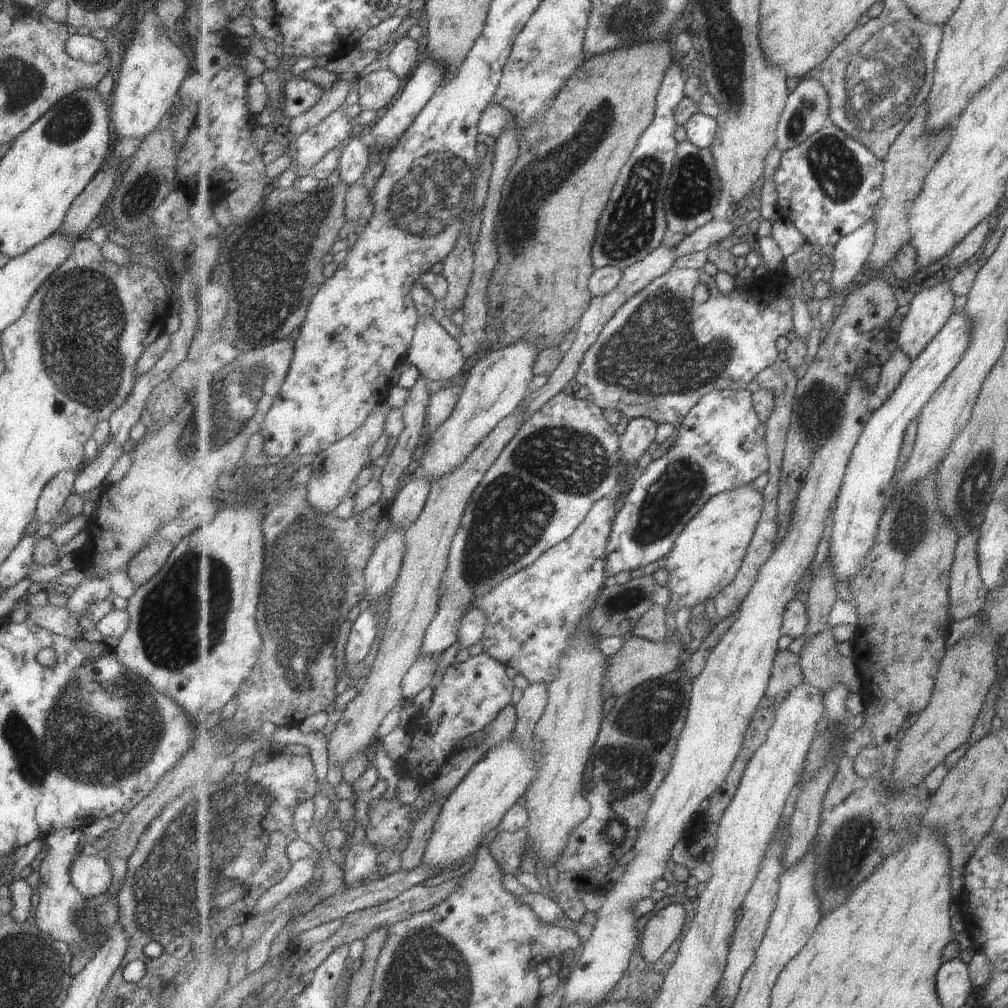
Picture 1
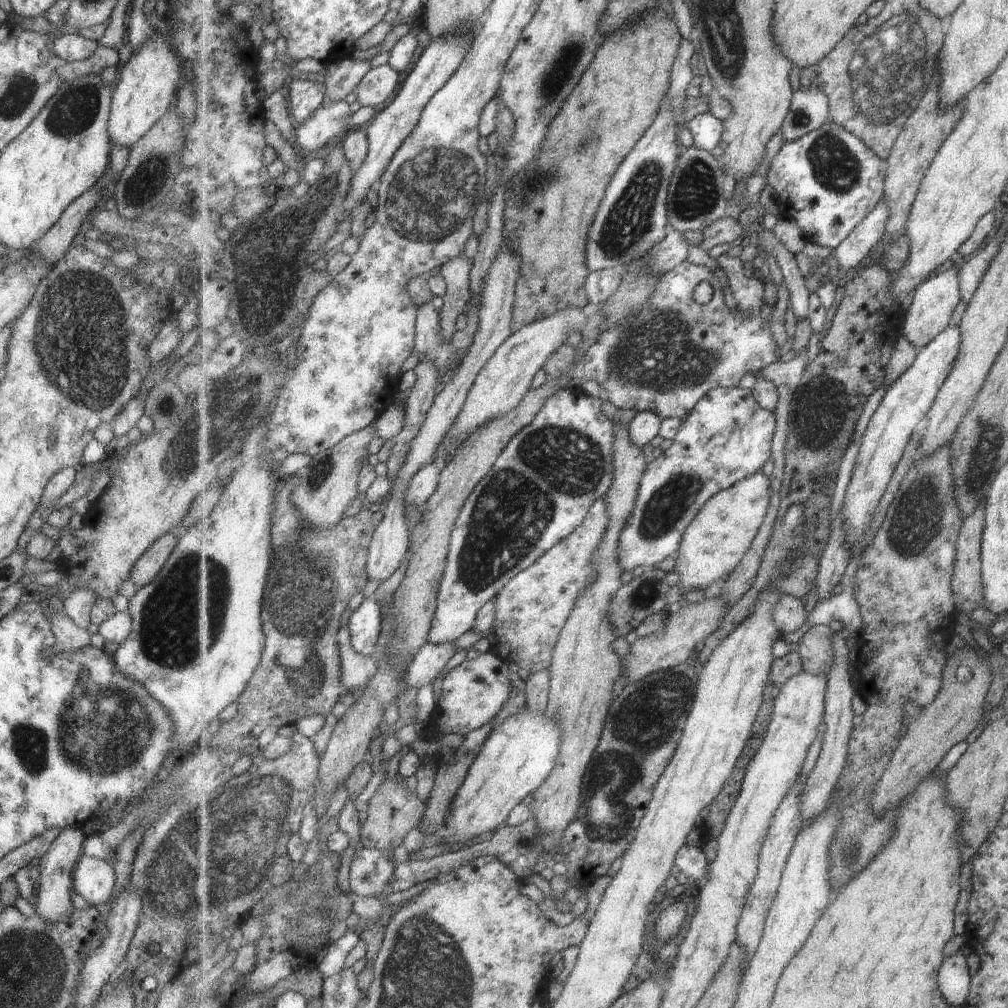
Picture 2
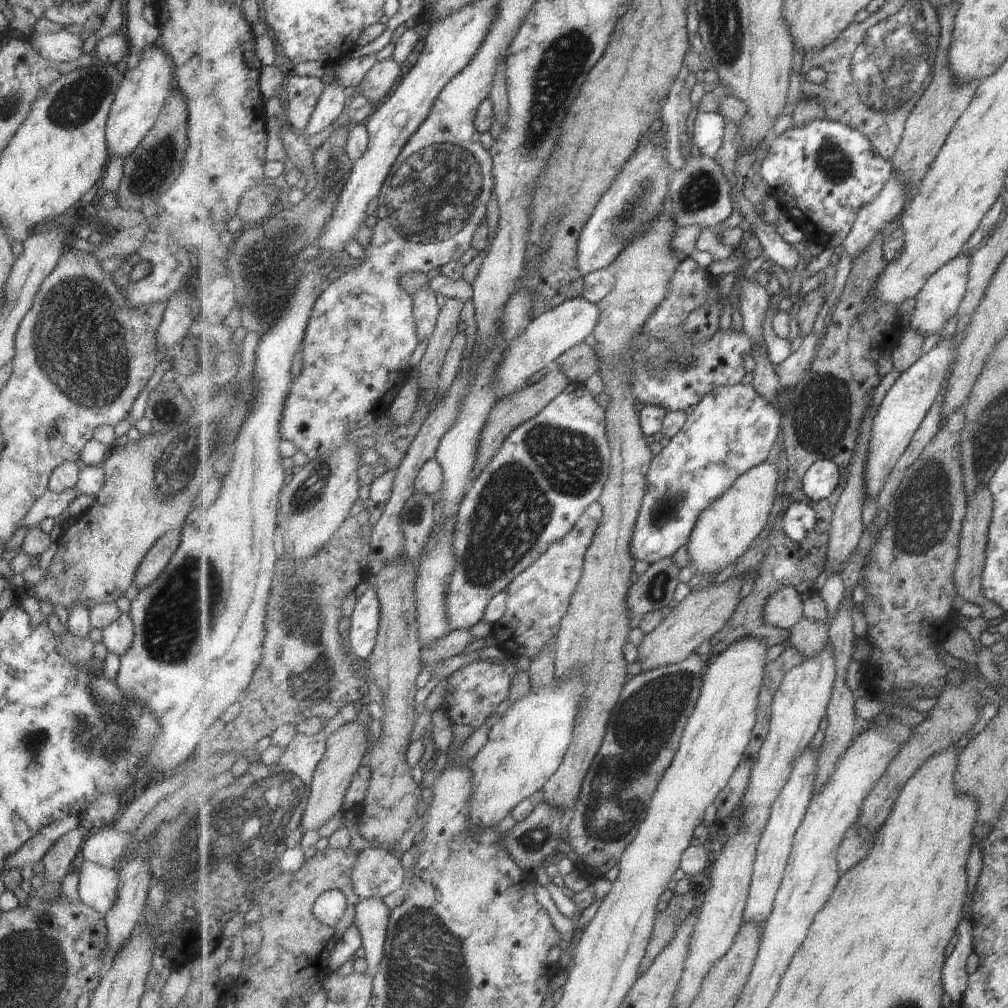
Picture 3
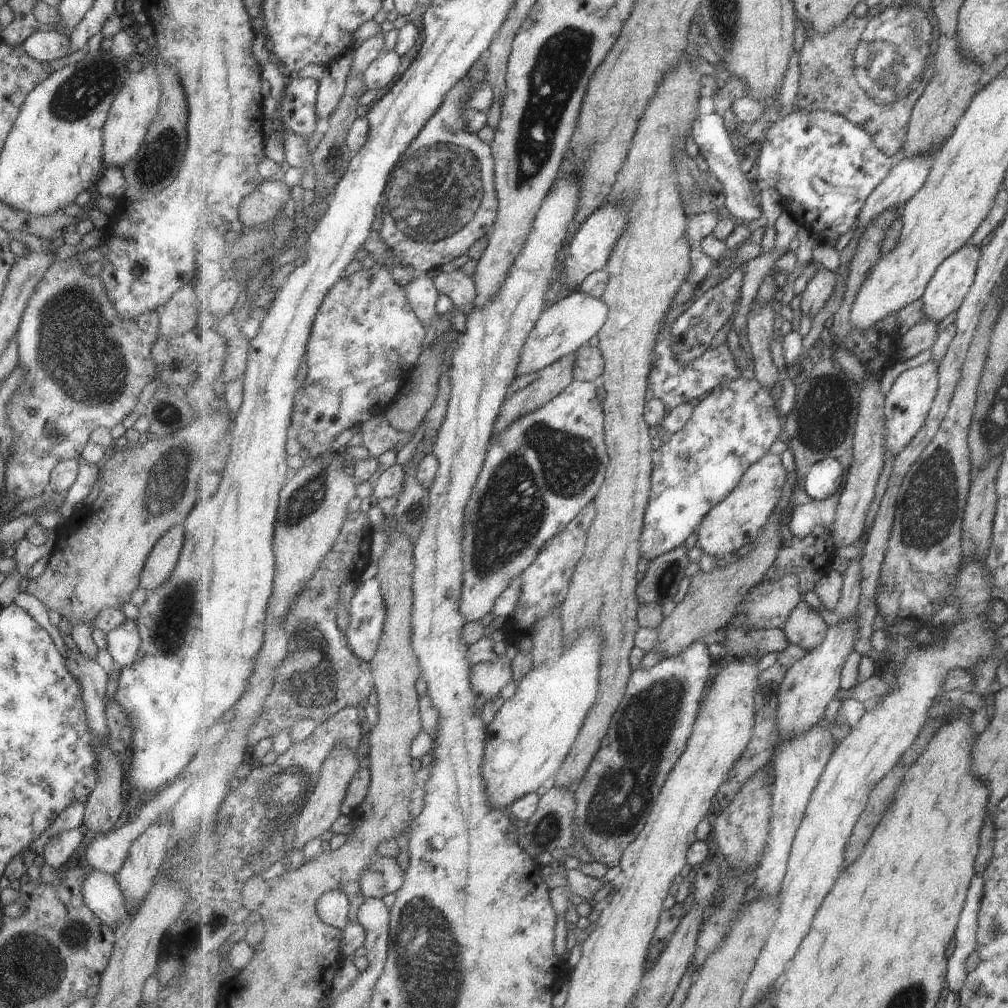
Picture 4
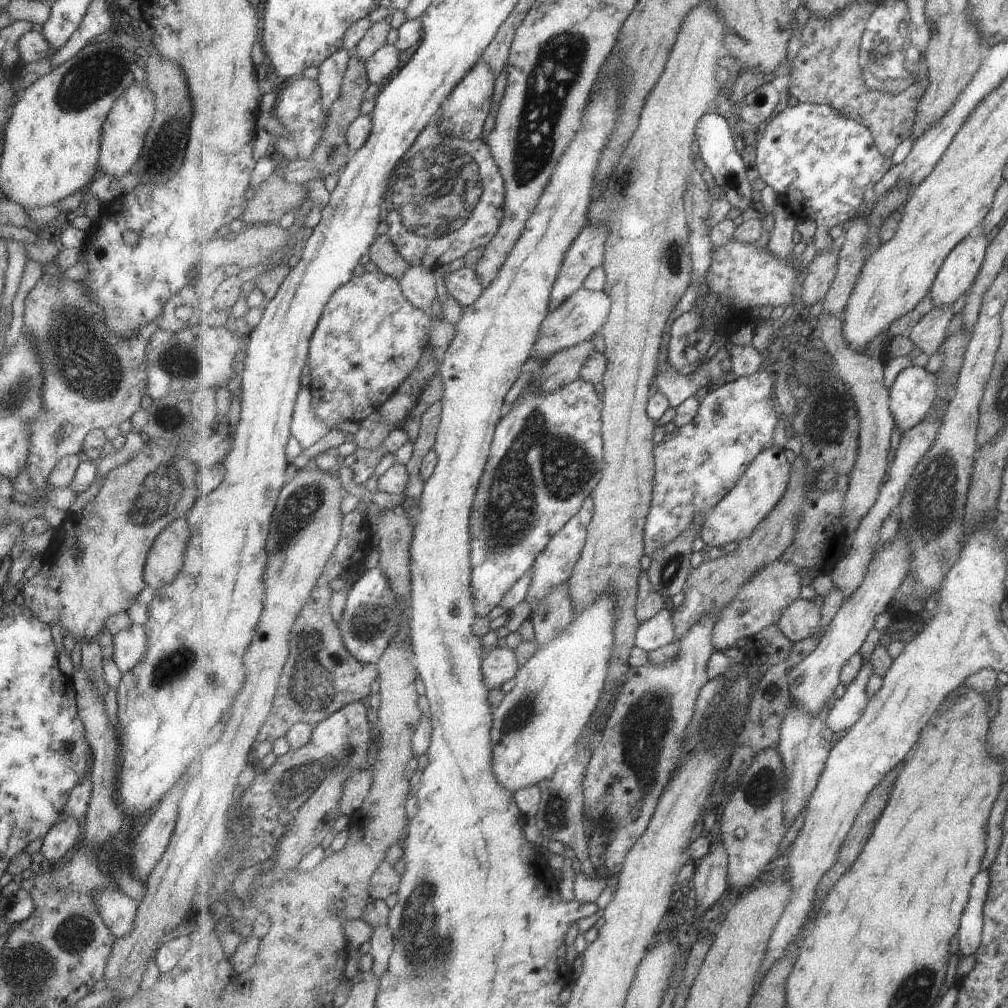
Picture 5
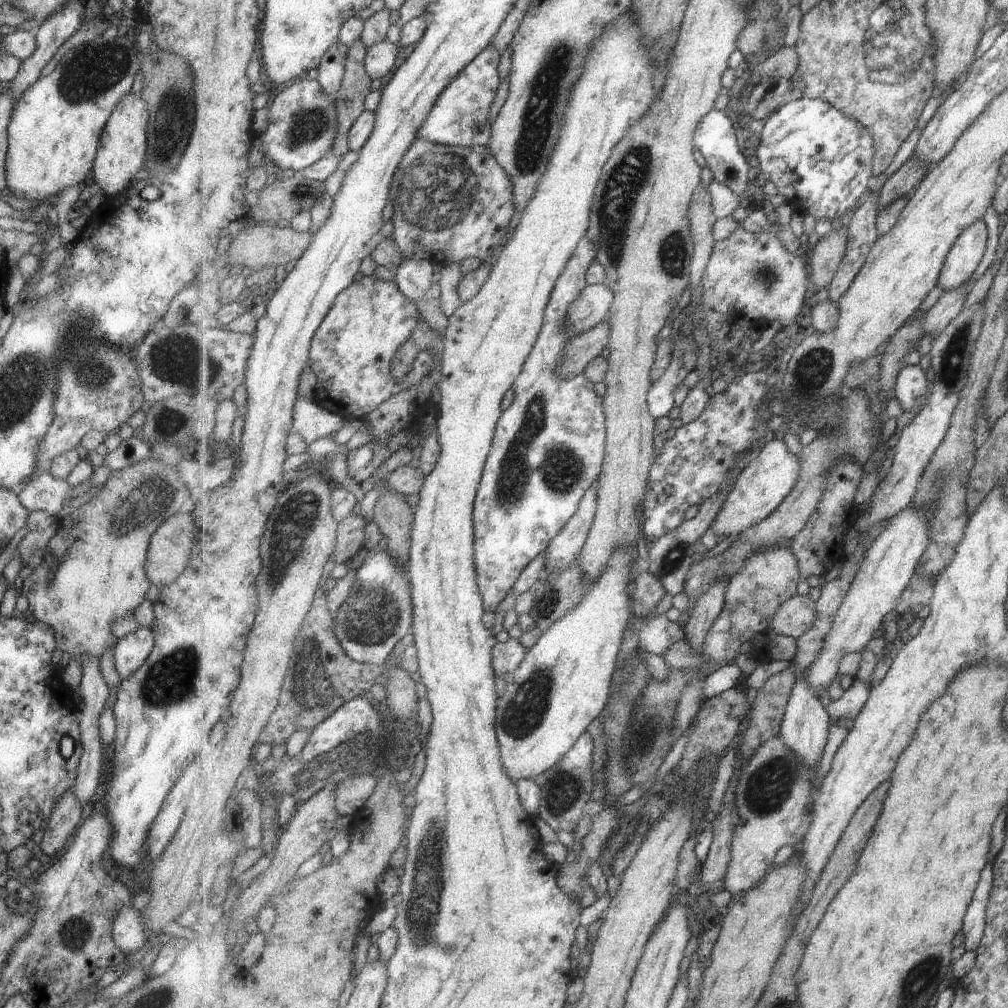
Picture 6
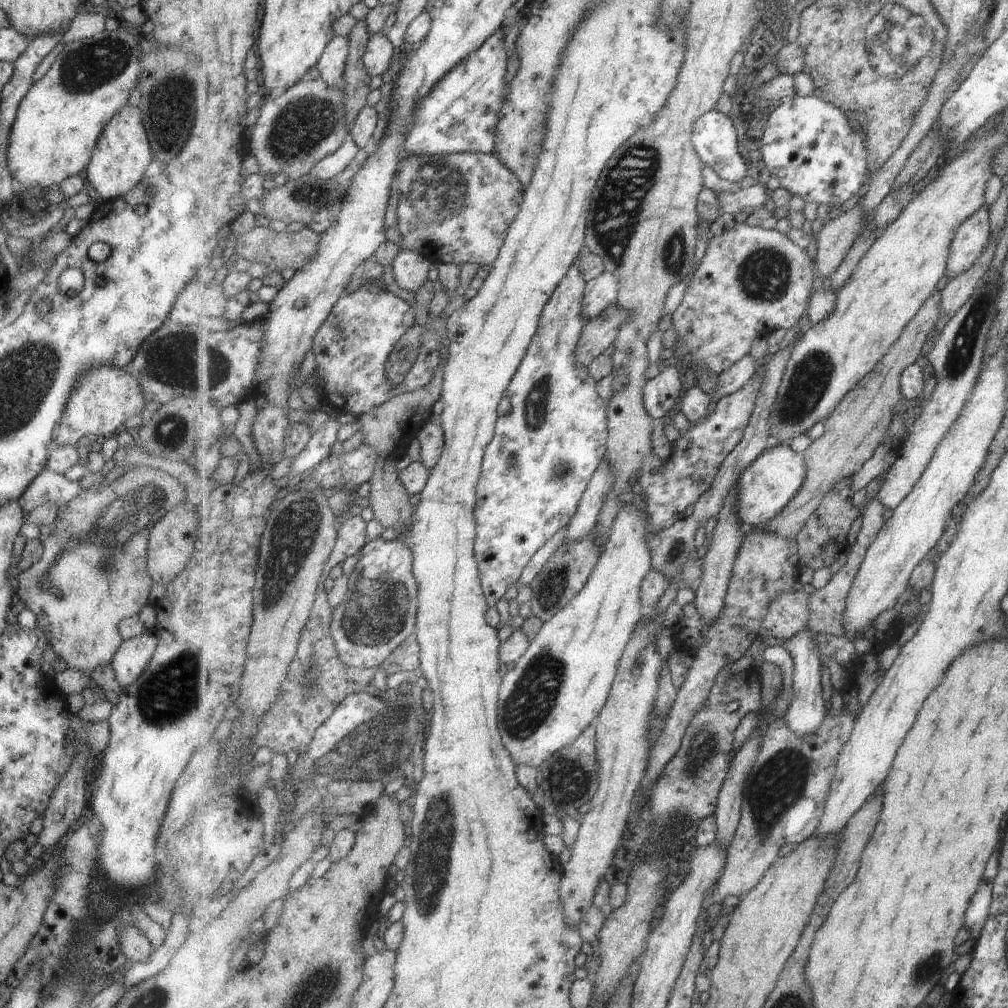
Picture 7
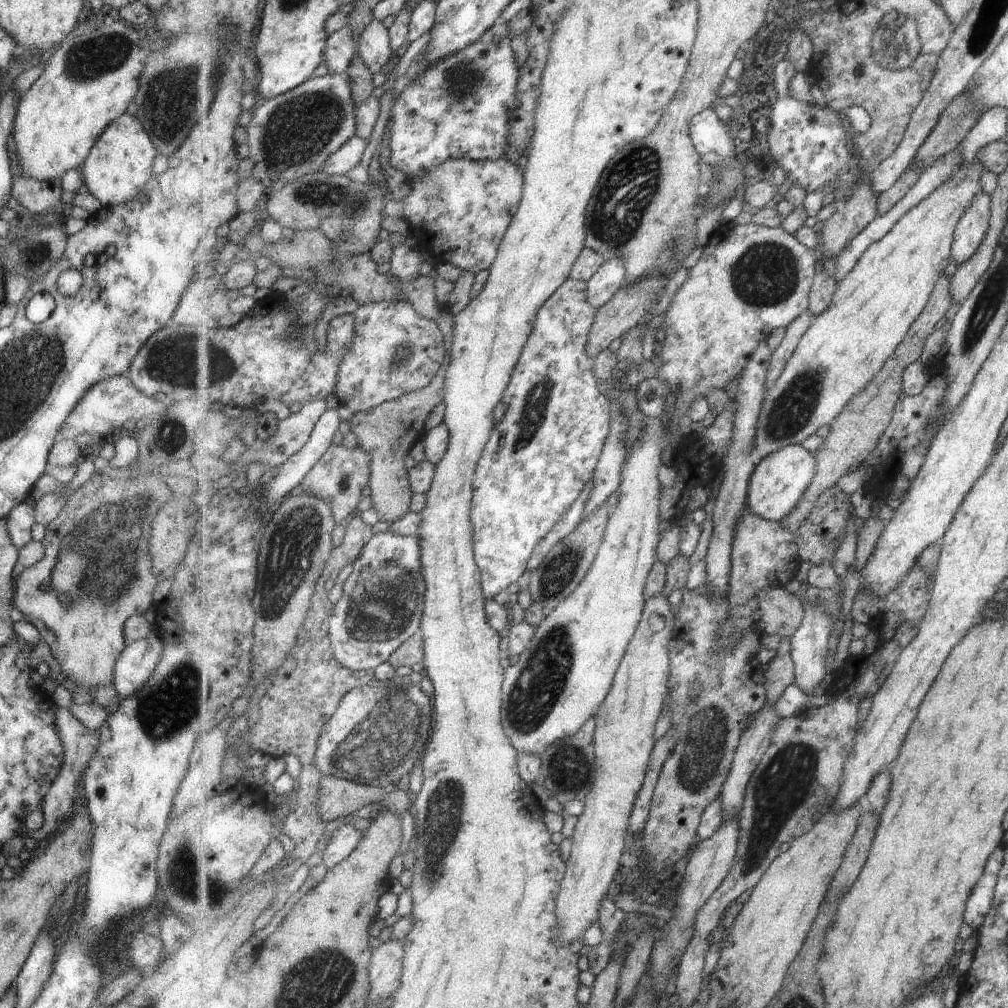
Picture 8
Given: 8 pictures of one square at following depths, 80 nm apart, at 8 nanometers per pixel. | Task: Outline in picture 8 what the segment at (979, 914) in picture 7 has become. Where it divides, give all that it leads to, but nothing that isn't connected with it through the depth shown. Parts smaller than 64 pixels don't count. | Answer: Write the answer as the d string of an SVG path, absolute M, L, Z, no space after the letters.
M998 847L985 866L985 873L981 876L977 886L973 888L969 898L968 909L965 912L965 923L975 932L981 927L989 915L994 900L996 877L1003 865L1003 848Z

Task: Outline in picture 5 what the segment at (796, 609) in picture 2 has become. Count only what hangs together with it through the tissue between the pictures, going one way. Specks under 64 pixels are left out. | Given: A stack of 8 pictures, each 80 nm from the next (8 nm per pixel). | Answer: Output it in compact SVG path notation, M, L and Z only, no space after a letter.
M777 560L757 573L740 590L714 626L713 642L717 653L729 646L737 647L743 639L758 632L775 629L787 608L801 599L802 585L802 578L793 562Z

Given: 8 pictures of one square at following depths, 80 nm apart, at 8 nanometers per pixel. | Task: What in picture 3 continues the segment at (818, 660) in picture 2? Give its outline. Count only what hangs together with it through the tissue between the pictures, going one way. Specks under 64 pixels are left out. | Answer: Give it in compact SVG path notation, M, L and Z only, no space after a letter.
M803 617L790 631L789 641L805 660L817 658L831 644L830 627L825 621Z

